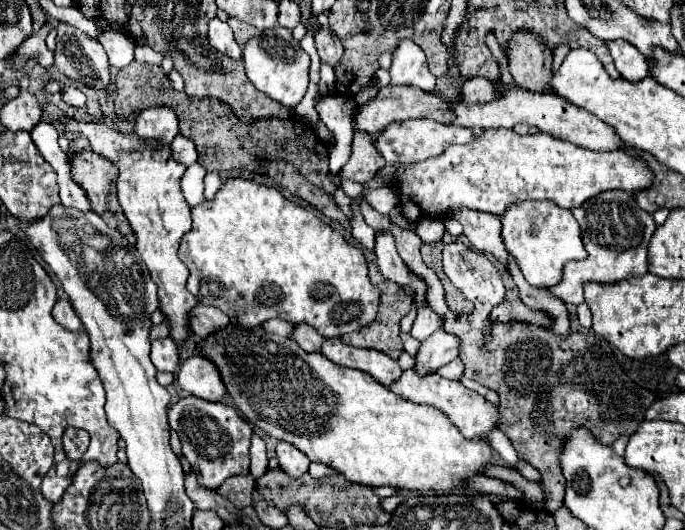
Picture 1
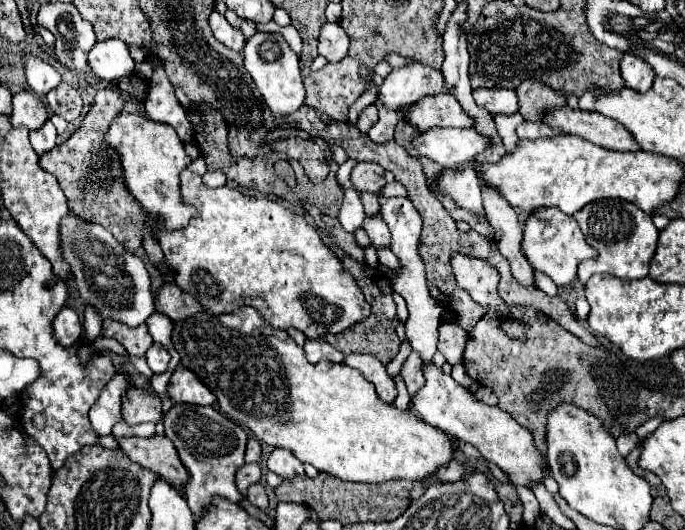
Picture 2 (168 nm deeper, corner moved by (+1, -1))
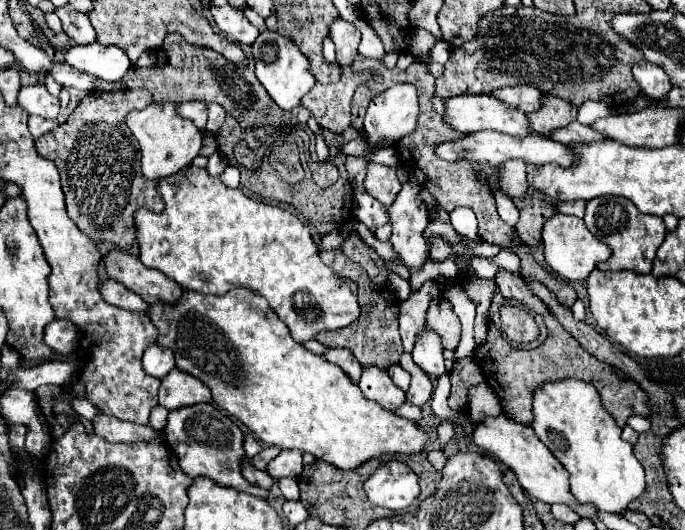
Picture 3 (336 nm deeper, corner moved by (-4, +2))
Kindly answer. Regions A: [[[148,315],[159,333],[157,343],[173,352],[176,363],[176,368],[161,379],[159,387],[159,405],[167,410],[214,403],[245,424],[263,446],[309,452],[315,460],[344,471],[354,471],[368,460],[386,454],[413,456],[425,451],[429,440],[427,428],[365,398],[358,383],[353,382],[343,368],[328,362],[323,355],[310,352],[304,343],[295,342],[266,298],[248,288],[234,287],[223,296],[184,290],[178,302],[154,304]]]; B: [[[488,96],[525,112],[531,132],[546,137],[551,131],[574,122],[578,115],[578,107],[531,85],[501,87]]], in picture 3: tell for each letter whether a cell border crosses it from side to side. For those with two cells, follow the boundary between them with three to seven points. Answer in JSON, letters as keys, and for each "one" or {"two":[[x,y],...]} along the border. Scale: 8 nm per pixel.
{"A":{"two":[[176,368],[179,367],[199,379],[210,391],[212,402]]},"B":{"two":[[544,93],[541,97],[540,106],[526,114]]}}

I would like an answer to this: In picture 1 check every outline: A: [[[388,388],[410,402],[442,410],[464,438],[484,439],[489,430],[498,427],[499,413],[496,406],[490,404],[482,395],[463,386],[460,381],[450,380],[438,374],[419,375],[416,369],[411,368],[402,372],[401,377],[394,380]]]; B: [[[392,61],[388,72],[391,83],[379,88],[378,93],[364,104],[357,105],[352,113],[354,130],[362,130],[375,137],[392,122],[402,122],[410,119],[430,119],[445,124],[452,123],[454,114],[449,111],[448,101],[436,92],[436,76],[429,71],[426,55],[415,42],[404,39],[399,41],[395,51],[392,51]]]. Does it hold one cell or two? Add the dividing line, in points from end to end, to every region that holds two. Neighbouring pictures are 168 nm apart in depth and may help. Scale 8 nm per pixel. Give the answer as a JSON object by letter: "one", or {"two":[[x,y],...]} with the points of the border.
{"A":"one","B":{"two":[[390,84],[413,85],[425,91],[435,92]]}}

